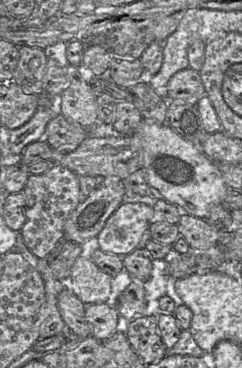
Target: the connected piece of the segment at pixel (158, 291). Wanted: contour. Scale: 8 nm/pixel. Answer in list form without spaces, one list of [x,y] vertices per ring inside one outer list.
[[[165,260],[153,261],[151,277],[143,283],[146,299],[144,317],[158,317],[159,314],[164,314],[160,313],[158,305],[159,299],[164,295],[171,296],[177,305],[181,304],[179,296],[173,291],[175,281],[167,273],[167,263]]]

